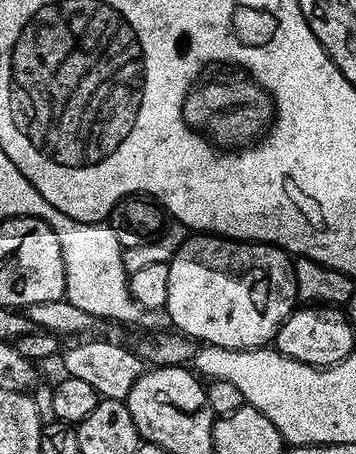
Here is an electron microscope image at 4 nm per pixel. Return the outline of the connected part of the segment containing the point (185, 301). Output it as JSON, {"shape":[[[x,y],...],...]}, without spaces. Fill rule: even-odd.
{"shape":[[[192,234],[189,237],[167,261],[169,296],[166,311],[172,319],[172,328],[201,345],[213,344],[230,350],[271,345],[280,324],[298,304],[293,257],[273,244],[226,240],[211,234]]]}

